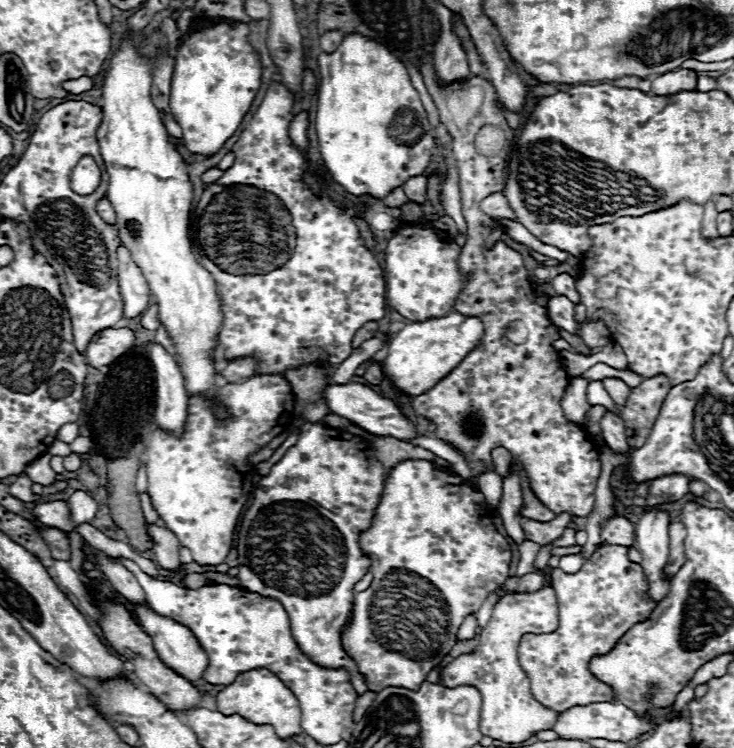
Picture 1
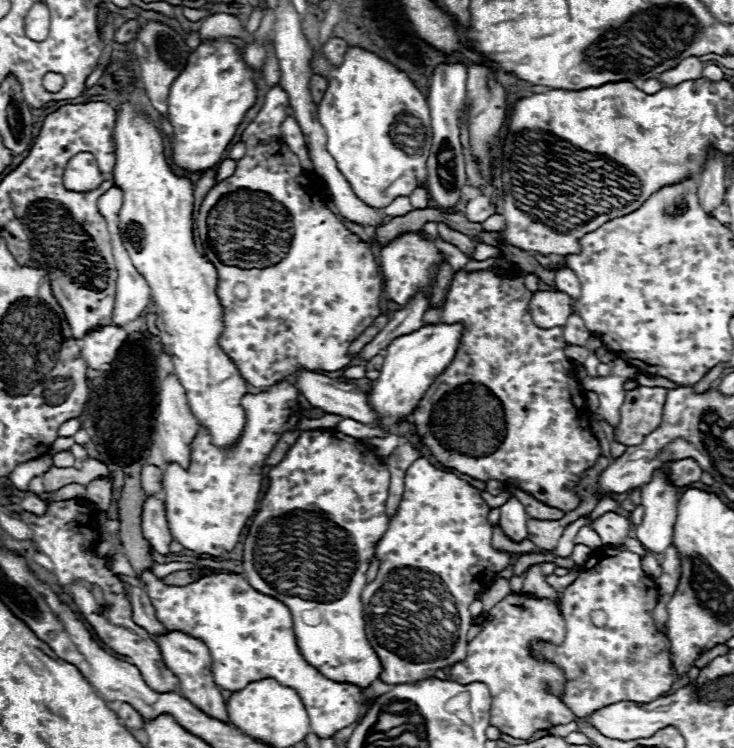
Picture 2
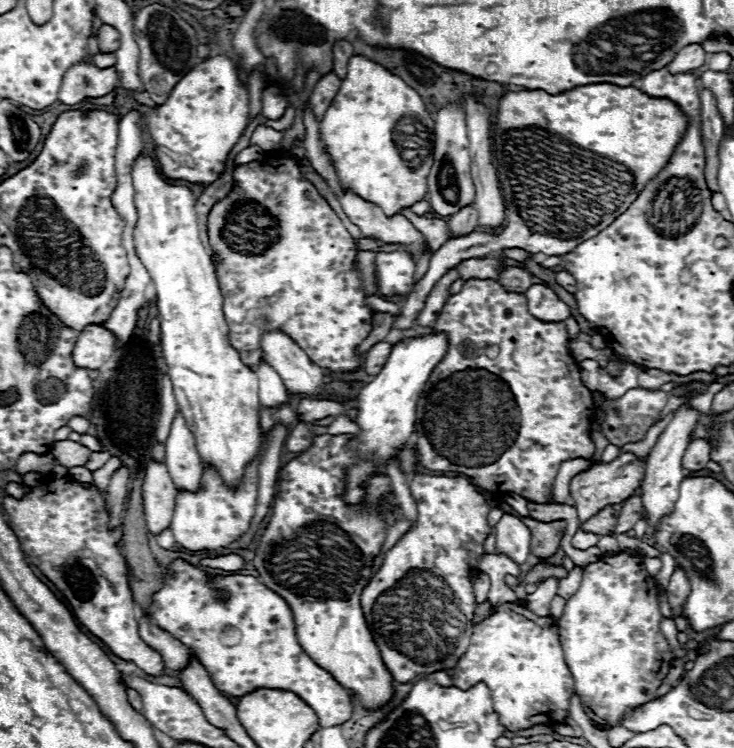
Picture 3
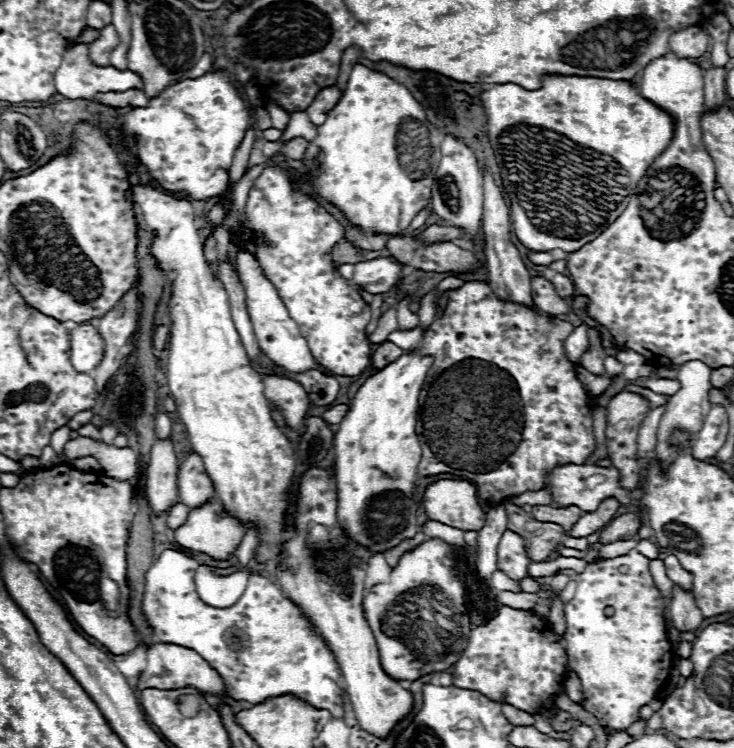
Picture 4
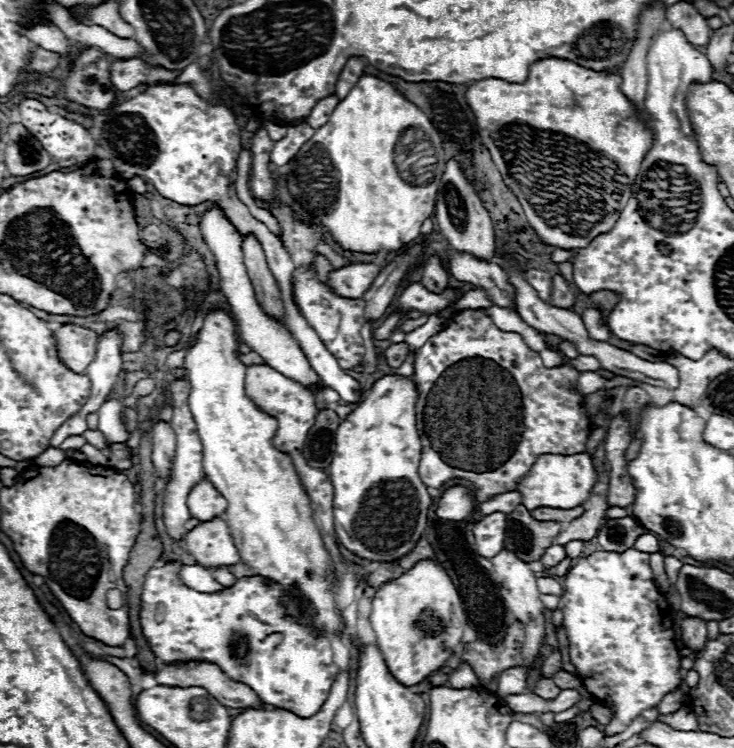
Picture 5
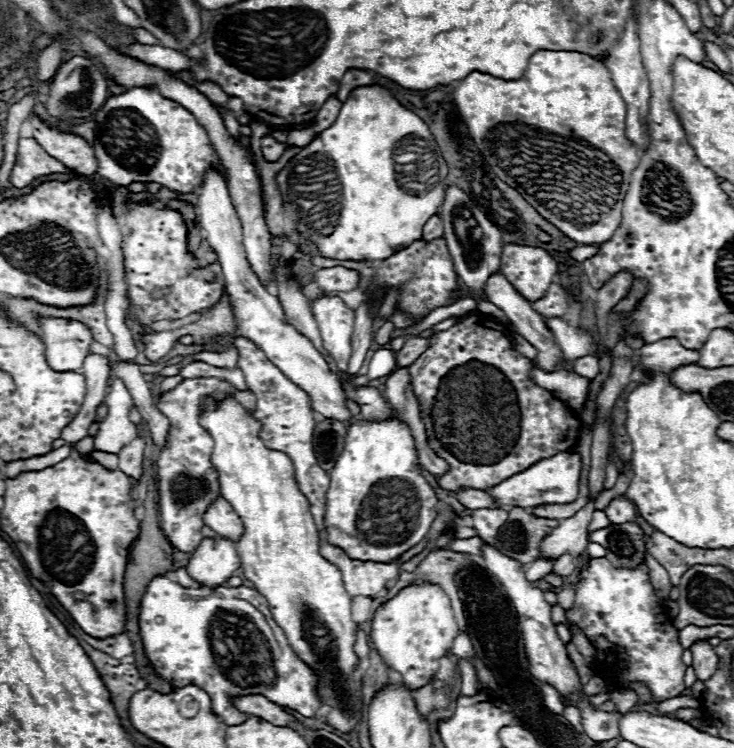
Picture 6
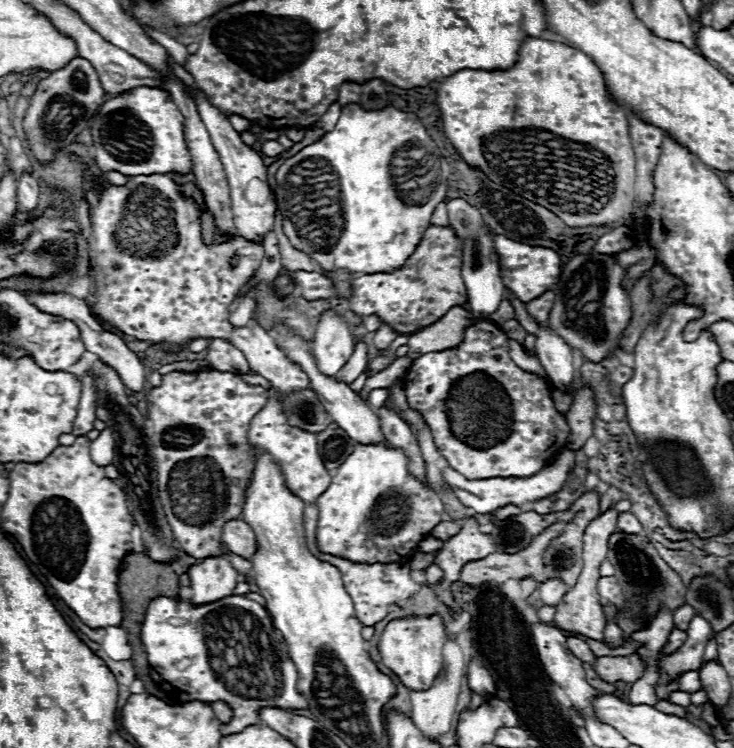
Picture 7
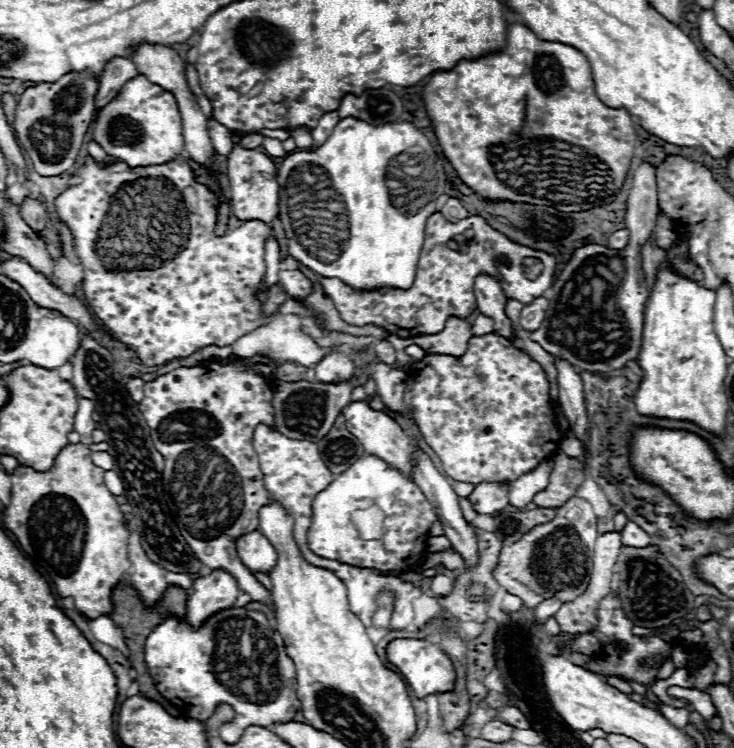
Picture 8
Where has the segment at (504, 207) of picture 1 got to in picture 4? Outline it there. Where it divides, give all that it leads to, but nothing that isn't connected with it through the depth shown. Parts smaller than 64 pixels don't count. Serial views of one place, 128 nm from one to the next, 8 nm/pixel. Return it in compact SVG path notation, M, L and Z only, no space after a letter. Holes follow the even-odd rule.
M428 226L422 236L428 240L428 242L440 242L440 240L456 240L456 238L462 238L462 230L456 228L456 226Z

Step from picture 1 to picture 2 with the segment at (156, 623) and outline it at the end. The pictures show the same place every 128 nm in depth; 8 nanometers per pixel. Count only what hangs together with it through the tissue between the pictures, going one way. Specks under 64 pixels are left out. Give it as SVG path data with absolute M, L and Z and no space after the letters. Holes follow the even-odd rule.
M168 630L166 634L160 634L156 636L156 642L160 646L160 652L162 652L162 660L164 664L174 672L174 676L180 680L180 692L186 700L190 700L194 706L198 706L200 710L204 710L206 714L218 718L218 720L224 720L228 722L228 714L226 714L226 704L224 704L224 698L218 690L218 686L214 684L212 680L212 672L210 672L210 666L212 666L212 658L210 658L210 652L208 652L208 646L194 638L194 636L188 636L184 632L178 632L178 630Z

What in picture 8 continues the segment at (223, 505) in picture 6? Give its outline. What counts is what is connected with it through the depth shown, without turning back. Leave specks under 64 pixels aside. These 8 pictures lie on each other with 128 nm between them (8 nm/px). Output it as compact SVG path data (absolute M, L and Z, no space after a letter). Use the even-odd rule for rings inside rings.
M258 530L242 534L236 540L236 552L238 552L242 564L246 568L250 568L250 570L268 572L276 564L274 546Z

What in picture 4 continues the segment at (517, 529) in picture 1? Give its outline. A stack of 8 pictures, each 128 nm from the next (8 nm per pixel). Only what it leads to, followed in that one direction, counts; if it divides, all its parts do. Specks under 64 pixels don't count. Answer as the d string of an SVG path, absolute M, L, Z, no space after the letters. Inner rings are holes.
M506 530L500 538L496 556L498 556L498 570L506 572L506 576L510 576L512 580L520 580L528 576L526 568L532 560L526 556L524 538L520 534Z

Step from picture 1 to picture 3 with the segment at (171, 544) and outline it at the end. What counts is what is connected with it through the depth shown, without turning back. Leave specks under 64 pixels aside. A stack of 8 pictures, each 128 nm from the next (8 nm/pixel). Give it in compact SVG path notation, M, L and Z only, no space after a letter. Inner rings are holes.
M150 462L142 484L142 504L146 528L152 534L160 534L170 526L174 514L176 484L168 476L166 464Z

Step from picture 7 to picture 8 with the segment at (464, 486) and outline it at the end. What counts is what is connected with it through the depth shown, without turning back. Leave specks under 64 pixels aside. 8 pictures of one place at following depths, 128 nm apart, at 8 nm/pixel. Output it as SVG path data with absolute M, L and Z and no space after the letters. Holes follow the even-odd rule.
M478 482L468 498L478 514L492 514L506 508L510 482Z

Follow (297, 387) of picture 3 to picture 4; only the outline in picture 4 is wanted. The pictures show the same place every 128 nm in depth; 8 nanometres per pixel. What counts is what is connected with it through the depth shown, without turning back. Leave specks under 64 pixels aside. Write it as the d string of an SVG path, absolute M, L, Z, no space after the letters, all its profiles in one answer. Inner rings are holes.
M240 252L238 258L236 258L236 266L238 266L236 270L238 270L240 282L246 288L246 308L248 308L252 326L254 326L254 334L256 334L258 346L266 354L266 358L274 366L284 368L286 372L294 372L294 374L308 372L308 370L318 370L318 364L312 358L312 354L310 354L310 350L306 346L306 340L298 332L296 322L288 316L288 312L286 312L276 288L272 286L272 282L266 280L266 276L262 274L256 258L252 254L248 254L248 252Z

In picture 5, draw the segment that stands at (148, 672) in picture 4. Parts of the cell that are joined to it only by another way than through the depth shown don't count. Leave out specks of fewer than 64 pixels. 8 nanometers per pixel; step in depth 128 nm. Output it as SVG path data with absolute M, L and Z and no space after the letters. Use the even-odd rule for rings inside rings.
M176 662L176 664L164 664L160 670L156 670L154 680L162 686L200 686L208 694L212 694L222 706L226 708L260 708L262 702L256 698L256 694L240 684L230 680L216 664L210 662Z

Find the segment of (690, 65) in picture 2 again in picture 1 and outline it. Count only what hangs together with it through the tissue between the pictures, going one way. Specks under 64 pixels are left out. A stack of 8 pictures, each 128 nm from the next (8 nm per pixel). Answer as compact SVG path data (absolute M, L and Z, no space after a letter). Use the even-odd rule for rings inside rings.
M678 70L678 72L666 72L662 76L652 78L650 94L654 96L672 96L678 92L690 92L696 90L698 74L694 70Z

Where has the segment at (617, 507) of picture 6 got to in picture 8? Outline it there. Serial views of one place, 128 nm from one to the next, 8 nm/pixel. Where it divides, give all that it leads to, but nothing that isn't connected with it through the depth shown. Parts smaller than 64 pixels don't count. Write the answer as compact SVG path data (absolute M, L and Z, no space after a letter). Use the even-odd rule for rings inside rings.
M632 520L626 522L626 526L624 526L624 530L620 534L622 534L622 542L626 546L638 546L638 548L642 548L642 546L650 544L650 536L638 524L634 524Z

